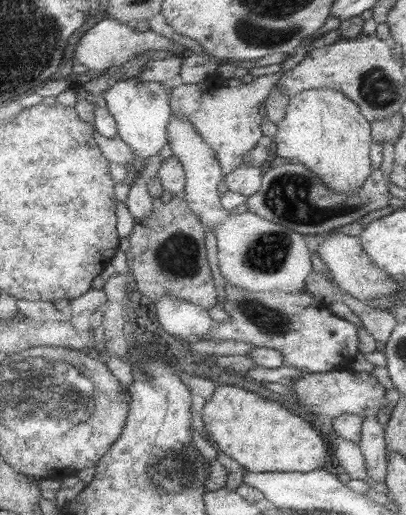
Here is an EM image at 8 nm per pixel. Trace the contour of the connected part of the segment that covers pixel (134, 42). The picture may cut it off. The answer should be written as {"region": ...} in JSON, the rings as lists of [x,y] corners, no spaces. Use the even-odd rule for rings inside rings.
{"region":[[[101,20],[79,40],[74,51],[74,61],[85,65],[88,69],[97,69],[101,73],[105,73],[110,67],[119,67],[141,54],[154,51],[159,47],[160,38],[161,35],[150,29],[139,32],[117,20]]]}

